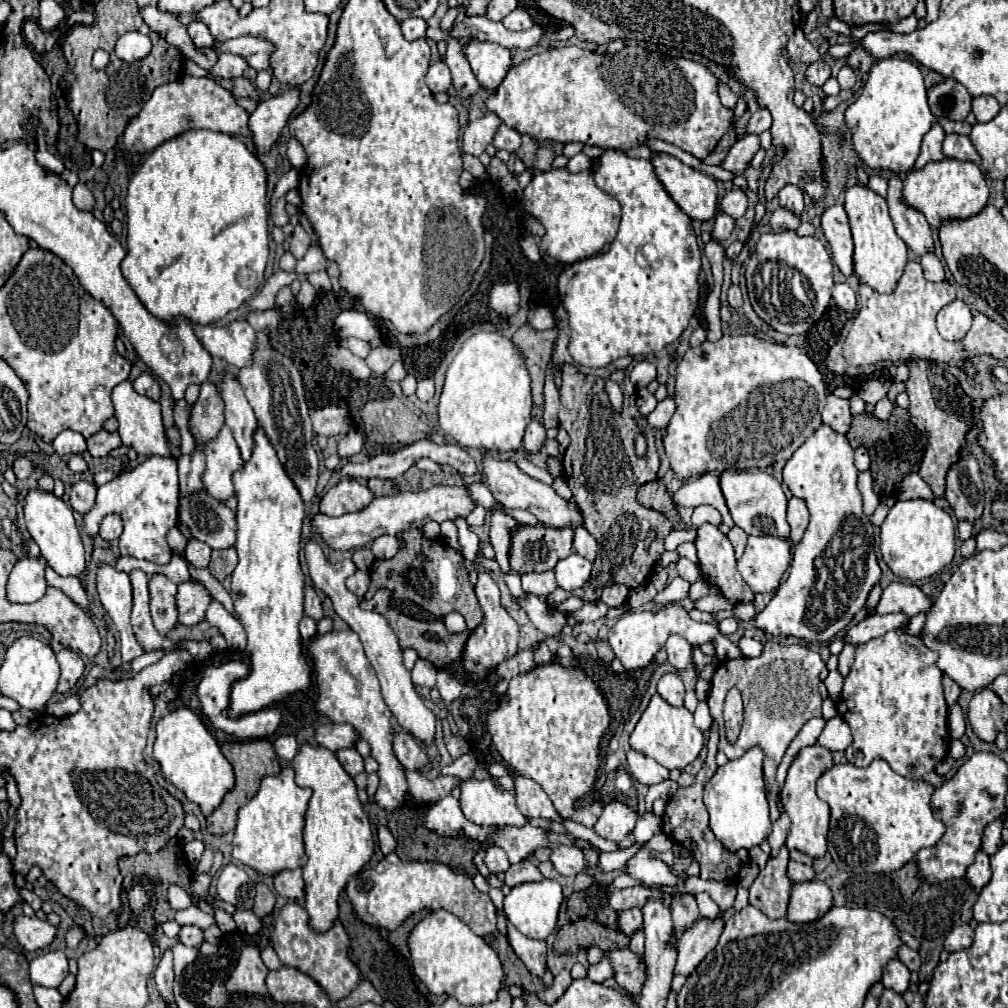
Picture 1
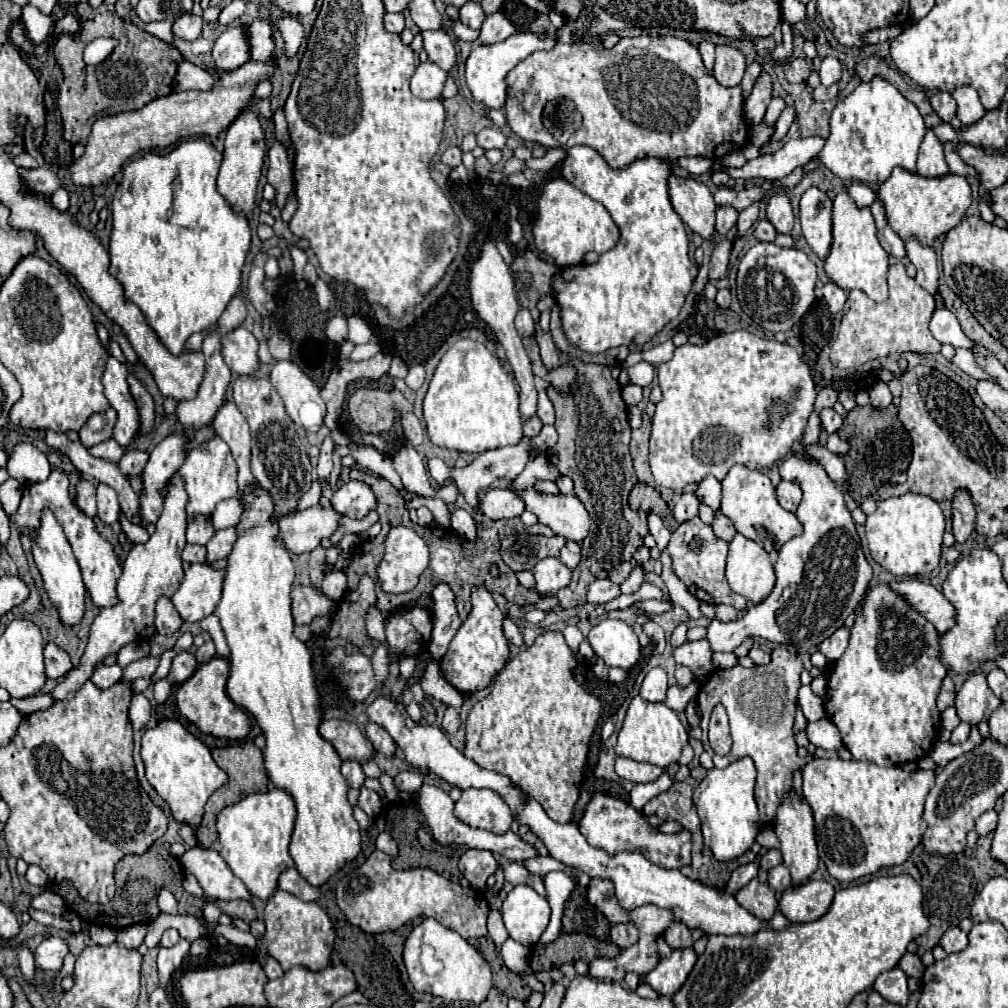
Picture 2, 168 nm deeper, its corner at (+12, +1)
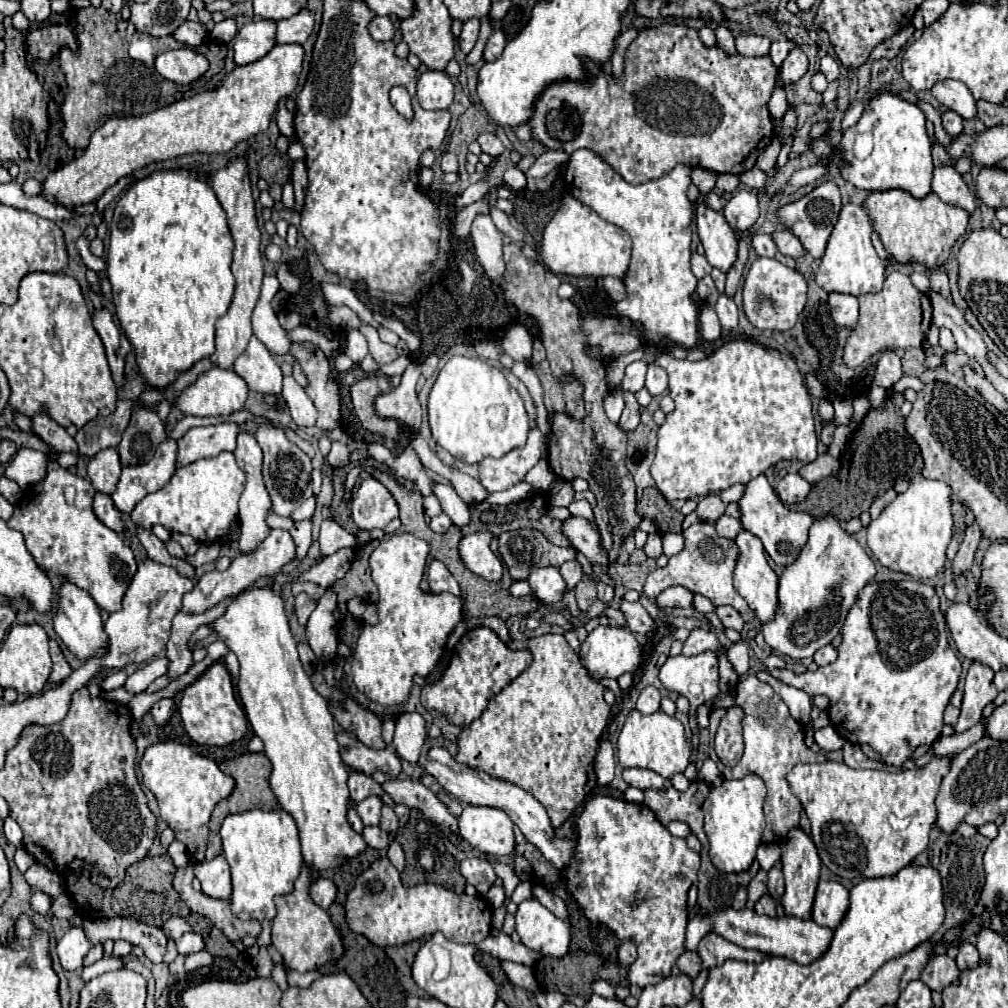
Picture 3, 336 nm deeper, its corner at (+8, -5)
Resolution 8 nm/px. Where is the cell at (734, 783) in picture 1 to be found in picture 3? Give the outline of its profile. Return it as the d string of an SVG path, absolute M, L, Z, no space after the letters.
M747 775L739 781L723 781L719 787L713 787L709 797L703 803L703 813L707 815L705 819L705 833L709 837L709 857L711 863L723 871L723 873L741 873L751 867L755 861L755 851L761 843L761 835L765 829L765 817L763 817L763 801L765 801L765 783L757 775Z

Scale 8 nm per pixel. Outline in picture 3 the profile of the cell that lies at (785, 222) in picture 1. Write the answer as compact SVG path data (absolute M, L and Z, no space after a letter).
M757 233L753 237L753 249L759 257L775 257L777 253L775 241L771 239L771 235L765 235L765 233Z

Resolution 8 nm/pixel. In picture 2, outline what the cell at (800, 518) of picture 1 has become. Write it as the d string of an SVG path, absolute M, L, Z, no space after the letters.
M781 481L777 485L777 501L783 509L795 513L797 507L799 507L799 501L801 501L801 489L799 485L791 483L791 481Z

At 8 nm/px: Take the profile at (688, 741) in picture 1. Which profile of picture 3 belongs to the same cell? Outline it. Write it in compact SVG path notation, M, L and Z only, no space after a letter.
M633 709L625 719L625 725L623 725L619 741L617 741L617 753L619 753L621 767L651 769L651 771L659 773L661 777L673 777L677 773L683 773L685 767L689 765L689 757L691 757L691 749L687 745L685 729L683 729L681 721L665 715L663 711L651 713L651 715L641 715L637 709Z

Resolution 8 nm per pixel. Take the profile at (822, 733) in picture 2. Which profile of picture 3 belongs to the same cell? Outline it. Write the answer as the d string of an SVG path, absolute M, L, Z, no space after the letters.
M827 725L827 727L815 731L815 743L823 751L835 751L835 749L841 749L845 741L843 741L843 737L831 725Z

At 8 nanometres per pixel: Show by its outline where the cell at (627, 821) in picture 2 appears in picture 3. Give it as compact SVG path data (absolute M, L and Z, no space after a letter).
M597 795L585 805L577 821L577 845L571 863L559 871L559 877L589 921L599 921L619 940L633 941L637 945L639 957L631 965L627 979L631 985L643 989L645 985L655 985L659 981L657 971L661 971L661 977L669 977L677 957L685 951L687 893L697 881L697 871L699 855L687 847L685 839L673 837L667 827L653 817L653 811L647 805Z

